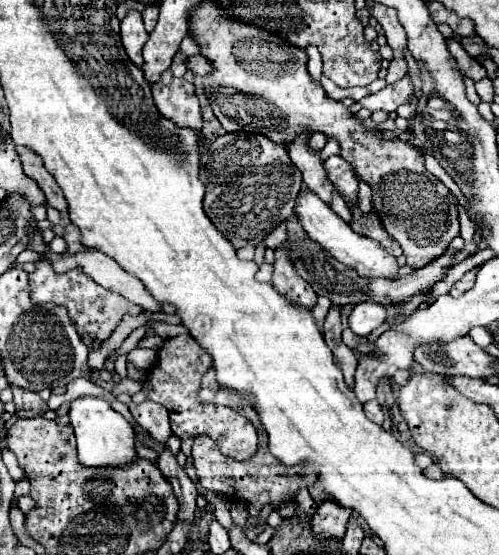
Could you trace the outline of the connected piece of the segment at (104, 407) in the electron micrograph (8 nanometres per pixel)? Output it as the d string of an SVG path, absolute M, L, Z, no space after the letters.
M79 397L71 401L69 407L71 427L75 429L77 437L77 451L79 463L85 467L109 467L109 465L125 465L133 459L135 453L135 431L131 423L117 413L109 401L97 397Z

